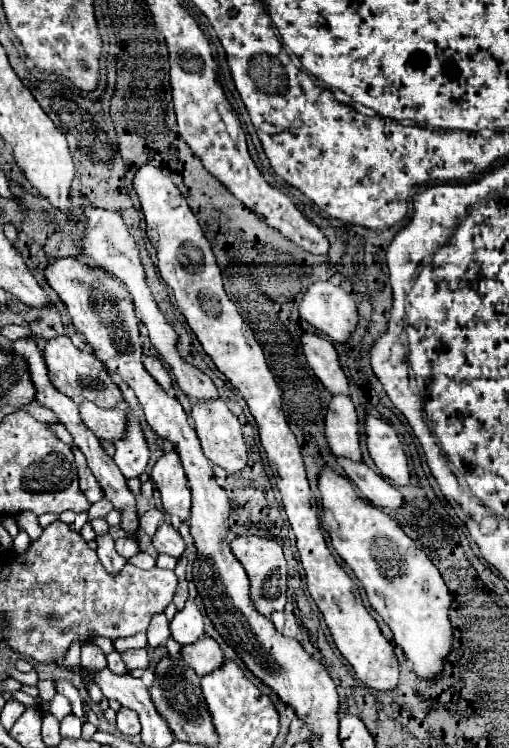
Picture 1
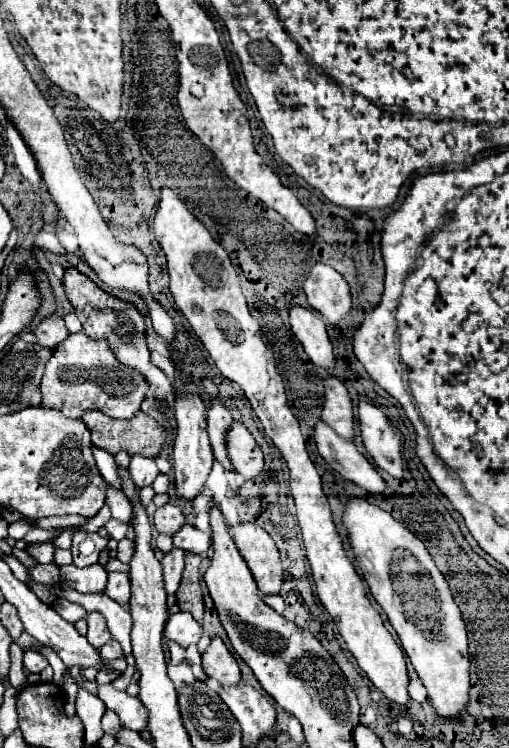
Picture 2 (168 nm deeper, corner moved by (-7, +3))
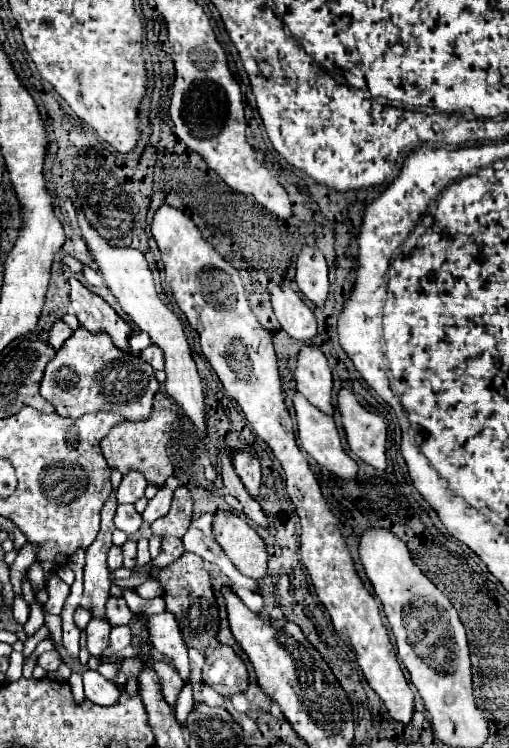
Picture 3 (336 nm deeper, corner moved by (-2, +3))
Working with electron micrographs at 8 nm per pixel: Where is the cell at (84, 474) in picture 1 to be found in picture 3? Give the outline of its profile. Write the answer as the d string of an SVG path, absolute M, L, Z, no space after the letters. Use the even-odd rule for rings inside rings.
M118 505L116 509L116 517L114 517L114 523L120 531L132 535L140 529L142 525L142 517L136 513L134 505Z

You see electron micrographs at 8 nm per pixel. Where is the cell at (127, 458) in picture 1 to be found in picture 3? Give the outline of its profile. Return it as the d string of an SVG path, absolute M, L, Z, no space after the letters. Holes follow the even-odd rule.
M128 473L124 475L118 491L116 491L116 497L118 497L118 503L136 503L140 497L144 497L144 491L146 491L146 479L142 473Z

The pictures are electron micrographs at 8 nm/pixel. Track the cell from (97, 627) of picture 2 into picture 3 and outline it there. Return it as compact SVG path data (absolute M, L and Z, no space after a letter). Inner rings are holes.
M110 493L108 501L102 507L102 525L96 541L86 549L86 567L84 567L84 597L82 603L86 609L92 611L94 617L104 617L104 605L108 601L110 591L110 571L106 565L108 551L112 547L112 531L114 527L114 513L118 501L116 493Z

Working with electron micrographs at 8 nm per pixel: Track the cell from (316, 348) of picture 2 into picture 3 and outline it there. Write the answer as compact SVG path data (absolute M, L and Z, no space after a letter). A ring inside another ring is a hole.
M274 285L268 289L270 303L274 315L282 329L296 341L310 343L316 335L316 319L310 305L302 301L302 297L288 285Z

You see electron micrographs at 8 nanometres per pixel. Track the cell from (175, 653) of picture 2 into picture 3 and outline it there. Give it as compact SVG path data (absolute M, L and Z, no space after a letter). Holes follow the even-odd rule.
M186 683L184 689L180 691L180 697L176 701L176 719L180 721L180 725L186 729L188 725L188 715L194 709L194 697L192 697L192 687Z

